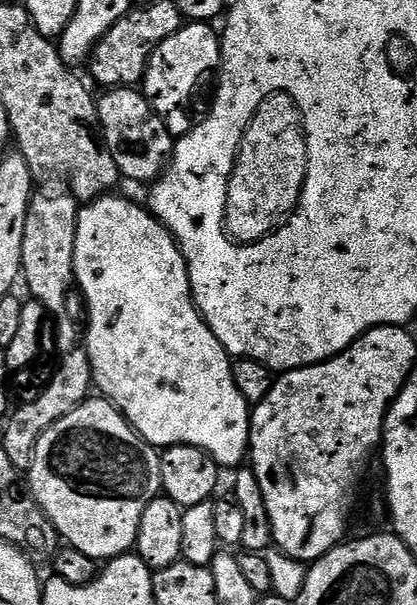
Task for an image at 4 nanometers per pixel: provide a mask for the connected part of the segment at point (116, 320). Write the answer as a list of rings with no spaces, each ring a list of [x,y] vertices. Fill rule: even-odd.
[[[117,196],[94,198],[92,202],[82,205],[77,212],[77,231],[75,232],[73,276],[79,290],[81,286],[82,292],[85,293],[85,302],[89,305],[89,331],[87,329],[84,331],[83,341],[85,351],[87,351],[91,360],[96,389],[120,410],[121,415],[137,431],[137,435],[144,442],[149,443],[150,446],[154,448],[194,446],[213,457],[217,461],[218,467],[240,467],[244,463],[241,461],[244,458],[246,461],[249,454],[251,407],[247,400],[243,400],[243,392],[239,392],[239,388],[235,388],[231,355],[225,351],[223,344],[219,344],[215,332],[211,332],[211,328],[205,323],[201,313],[197,311],[197,305],[193,302],[193,293],[189,283],[189,269],[172,234],[144,205],[141,205],[142,207],[136,206],[135,203],[128,202],[125,198],[113,197]]]

